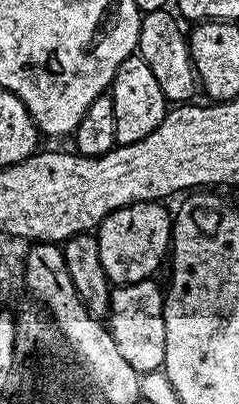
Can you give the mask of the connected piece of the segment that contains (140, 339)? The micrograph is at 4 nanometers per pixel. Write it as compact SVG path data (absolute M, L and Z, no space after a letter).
M156 280L136 281L130 285L119 285L110 295L107 326L119 347L119 355L135 367L140 374L160 370L165 363L167 351L167 327L165 326L165 293L156 285Z

